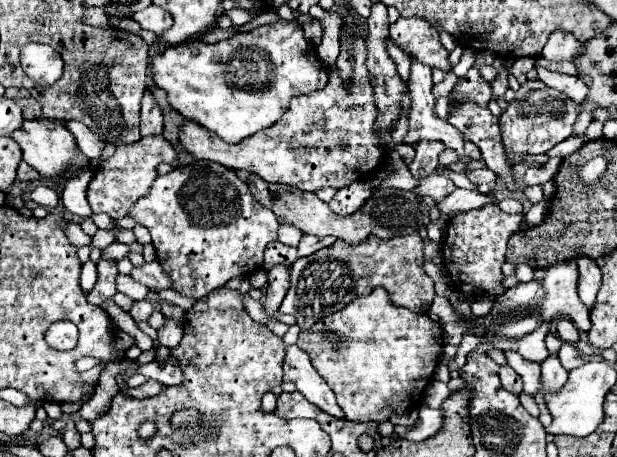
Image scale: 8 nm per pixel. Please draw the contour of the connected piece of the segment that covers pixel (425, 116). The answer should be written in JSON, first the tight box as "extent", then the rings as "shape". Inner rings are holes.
{"extent":[403,60,465,158],"shape":[[[413,60],[411,66],[411,78],[409,78],[409,130],[403,138],[403,144],[417,144],[421,140],[439,140],[445,144],[445,148],[451,148],[457,152],[459,158],[465,156],[463,150],[463,134],[457,132],[457,128],[453,128],[447,120],[441,120],[435,114],[435,96],[431,92],[433,88],[433,80],[431,80],[431,68],[425,64],[419,64],[417,60]]]}

